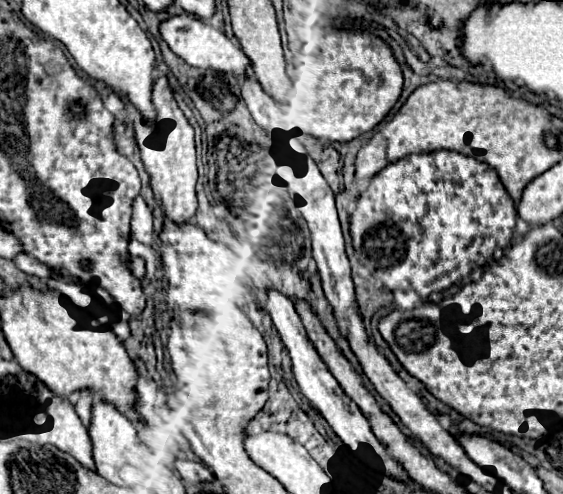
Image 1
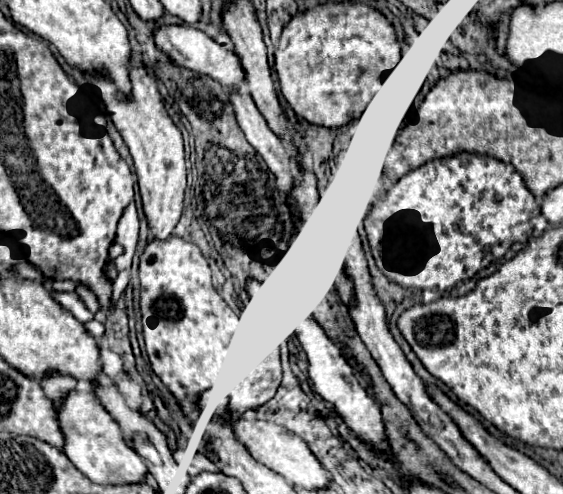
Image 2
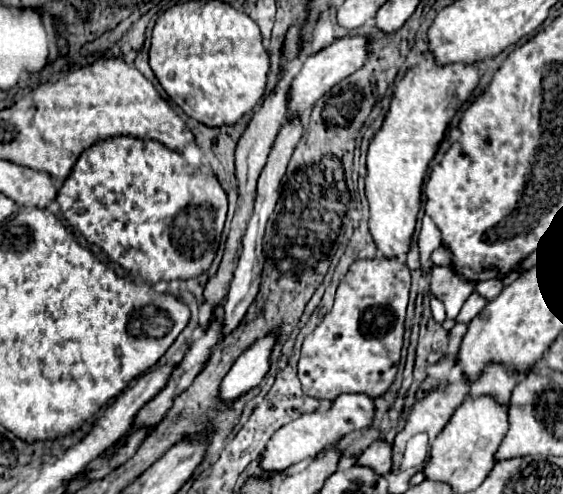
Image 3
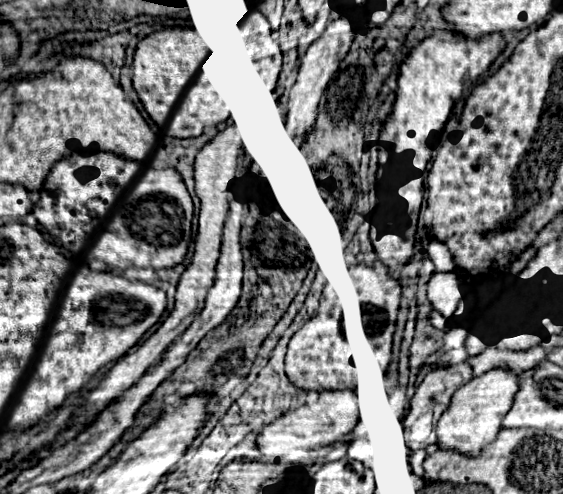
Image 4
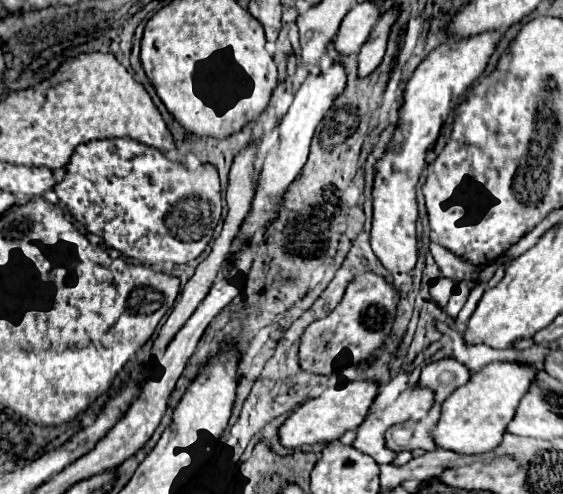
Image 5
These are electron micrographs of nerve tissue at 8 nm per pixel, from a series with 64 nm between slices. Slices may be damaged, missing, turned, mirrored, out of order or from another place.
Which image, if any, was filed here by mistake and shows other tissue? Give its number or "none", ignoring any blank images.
none

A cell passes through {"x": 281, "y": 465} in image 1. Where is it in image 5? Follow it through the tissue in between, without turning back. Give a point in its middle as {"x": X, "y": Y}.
{"x": 341, "y": 408}

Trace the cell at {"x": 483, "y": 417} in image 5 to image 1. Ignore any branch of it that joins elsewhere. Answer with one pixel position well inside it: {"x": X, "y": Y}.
{"x": 116, "y": 452}

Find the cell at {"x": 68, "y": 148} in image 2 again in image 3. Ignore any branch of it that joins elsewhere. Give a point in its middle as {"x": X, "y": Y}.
{"x": 552, "y": 153}

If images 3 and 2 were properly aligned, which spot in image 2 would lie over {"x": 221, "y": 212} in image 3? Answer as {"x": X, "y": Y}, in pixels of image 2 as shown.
{"x": 369, "y": 225}

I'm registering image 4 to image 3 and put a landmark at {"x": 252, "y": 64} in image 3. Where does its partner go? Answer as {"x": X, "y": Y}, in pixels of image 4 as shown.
{"x": 263, "y": 59}

